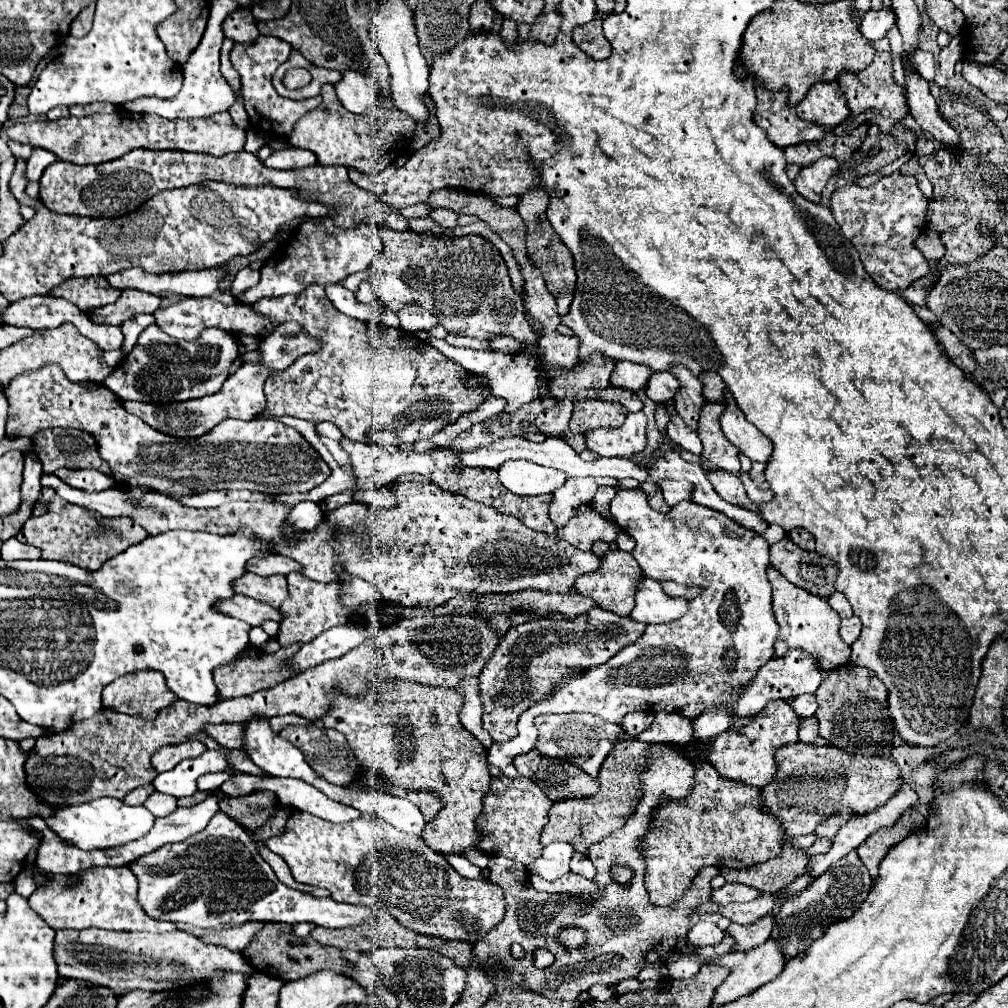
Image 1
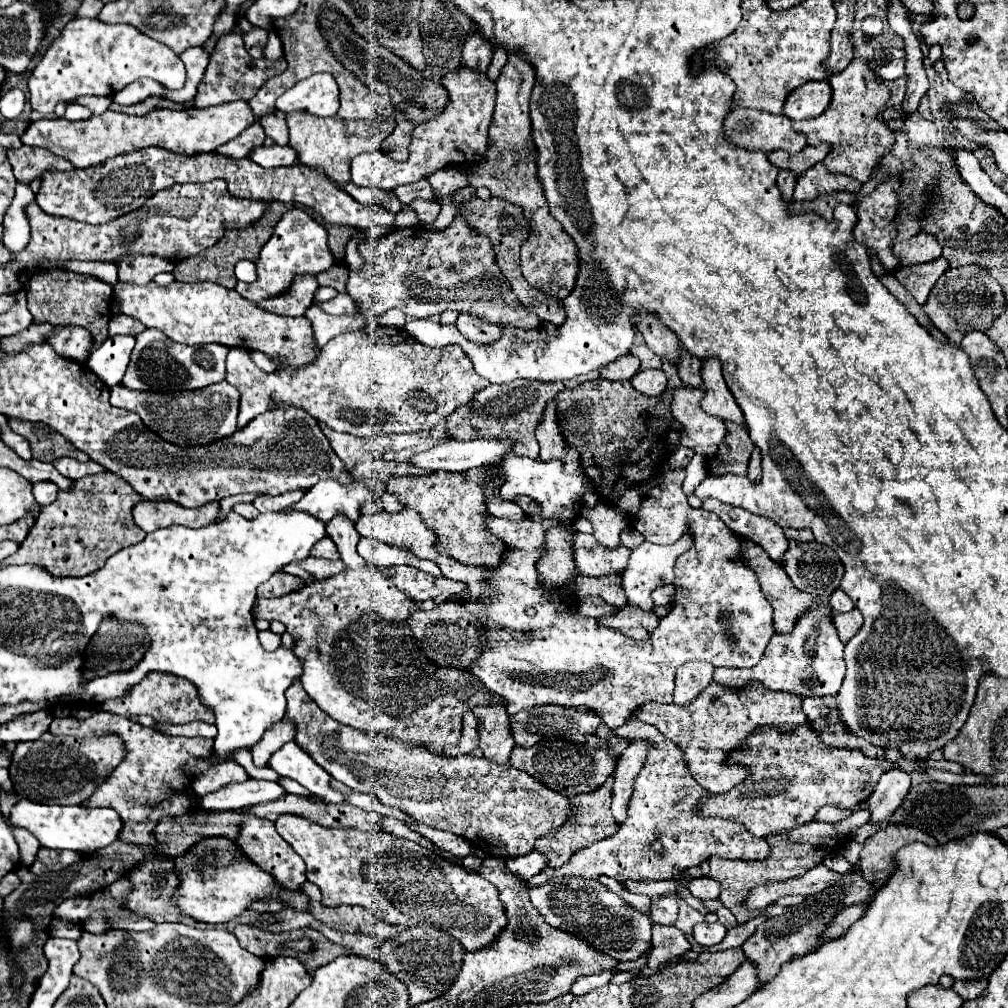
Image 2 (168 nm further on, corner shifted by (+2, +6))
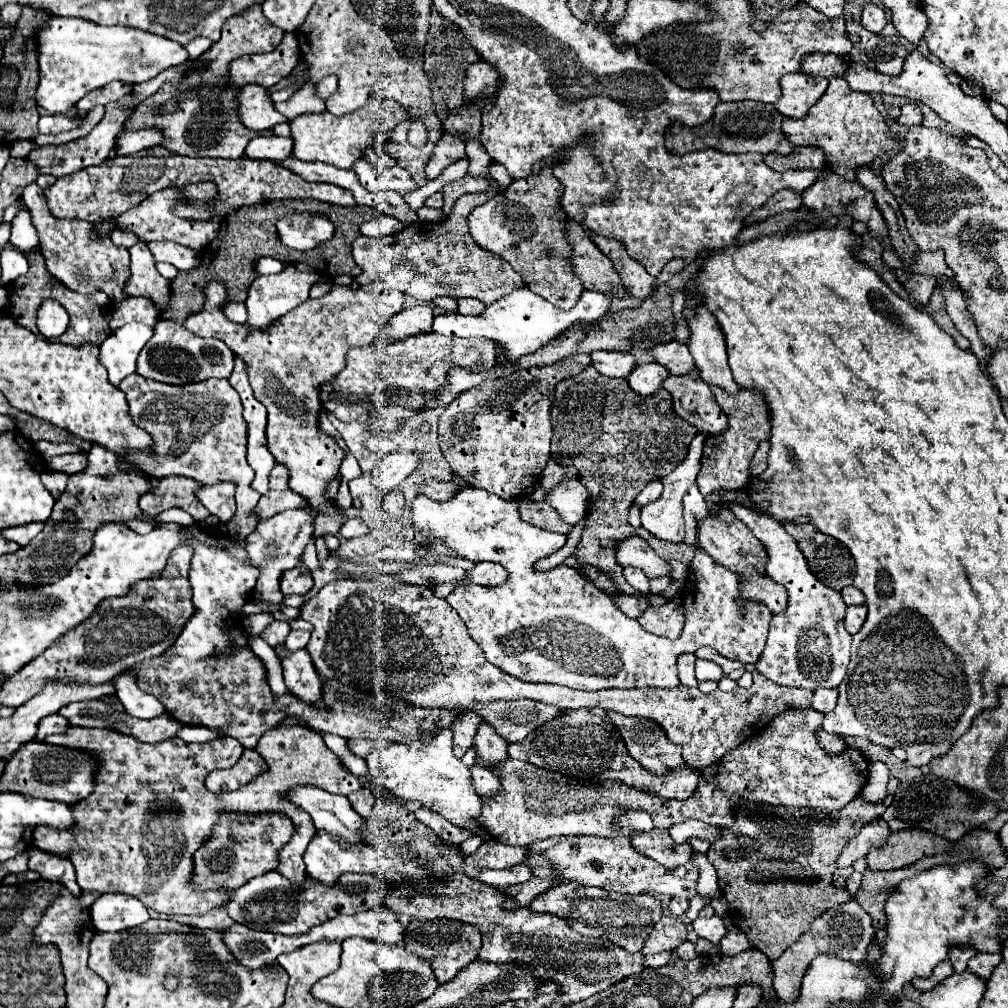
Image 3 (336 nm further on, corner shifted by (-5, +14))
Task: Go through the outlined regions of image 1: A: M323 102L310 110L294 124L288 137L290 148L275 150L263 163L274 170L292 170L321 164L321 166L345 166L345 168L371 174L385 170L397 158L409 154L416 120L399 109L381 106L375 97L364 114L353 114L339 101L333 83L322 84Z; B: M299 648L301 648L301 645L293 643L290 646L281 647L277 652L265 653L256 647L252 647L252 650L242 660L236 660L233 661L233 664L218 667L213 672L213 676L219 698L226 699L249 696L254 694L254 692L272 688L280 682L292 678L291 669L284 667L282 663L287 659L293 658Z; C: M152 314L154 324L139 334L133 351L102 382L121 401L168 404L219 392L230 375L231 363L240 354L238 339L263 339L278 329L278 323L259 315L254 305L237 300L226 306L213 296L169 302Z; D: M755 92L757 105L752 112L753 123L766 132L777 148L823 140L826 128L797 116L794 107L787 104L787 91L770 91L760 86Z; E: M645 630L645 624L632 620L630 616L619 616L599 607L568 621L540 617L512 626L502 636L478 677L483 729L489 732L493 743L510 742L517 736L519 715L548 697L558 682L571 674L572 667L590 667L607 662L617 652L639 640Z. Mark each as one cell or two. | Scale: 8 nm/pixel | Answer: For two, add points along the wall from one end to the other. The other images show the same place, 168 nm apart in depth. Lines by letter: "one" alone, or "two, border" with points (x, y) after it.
A: two, border (291, 147), (308, 149), (315, 156), (316, 162)
B: one
C: two, border (154, 324), (179, 340), (197, 339), (207, 327), (222, 329), (237, 339)
D: one
E: one

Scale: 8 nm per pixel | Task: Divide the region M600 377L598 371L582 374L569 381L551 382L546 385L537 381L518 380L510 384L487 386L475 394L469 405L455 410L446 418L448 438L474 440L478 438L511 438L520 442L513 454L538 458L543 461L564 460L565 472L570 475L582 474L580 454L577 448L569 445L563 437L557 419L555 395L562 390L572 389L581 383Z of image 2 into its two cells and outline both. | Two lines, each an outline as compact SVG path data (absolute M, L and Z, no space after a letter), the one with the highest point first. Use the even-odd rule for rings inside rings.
M592 371L569 381L551 382L550 385L524 380L513 381L504 385L490 384L484 390L479 390L469 405L455 410L446 418L447 436L450 439L461 441L478 438L516 439L520 442L520 445L516 446L513 454L538 458L540 447L535 436L535 430L537 424L542 420L546 405L550 400L555 399L555 395L562 390L575 388L583 382L595 380L598 377L600 377L599 372Z
M550 400L546 405L542 420L536 426L535 436L540 447L539 459L543 461L564 460L564 469L567 474L582 474L580 454L577 448L565 441L560 430L556 400Z

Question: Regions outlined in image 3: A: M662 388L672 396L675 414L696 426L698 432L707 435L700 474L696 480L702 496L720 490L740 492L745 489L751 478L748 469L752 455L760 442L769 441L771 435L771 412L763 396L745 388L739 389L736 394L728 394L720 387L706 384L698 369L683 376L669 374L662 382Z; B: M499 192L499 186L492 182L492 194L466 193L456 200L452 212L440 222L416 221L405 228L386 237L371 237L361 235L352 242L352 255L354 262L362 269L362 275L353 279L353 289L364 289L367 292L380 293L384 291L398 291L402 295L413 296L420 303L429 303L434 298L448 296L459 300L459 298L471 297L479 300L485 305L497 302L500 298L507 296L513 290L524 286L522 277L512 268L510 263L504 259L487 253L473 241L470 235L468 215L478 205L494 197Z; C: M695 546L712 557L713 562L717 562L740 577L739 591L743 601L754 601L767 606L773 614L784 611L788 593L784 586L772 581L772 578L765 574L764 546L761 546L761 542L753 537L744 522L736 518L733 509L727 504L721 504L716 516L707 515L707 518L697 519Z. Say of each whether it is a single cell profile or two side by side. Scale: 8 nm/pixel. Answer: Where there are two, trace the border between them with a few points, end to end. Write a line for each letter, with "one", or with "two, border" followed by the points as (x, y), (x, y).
A: two, border (711, 385), (710, 389), (715, 402), (726, 417), (726, 425), (718, 433), (707, 435)
B: one
C: one

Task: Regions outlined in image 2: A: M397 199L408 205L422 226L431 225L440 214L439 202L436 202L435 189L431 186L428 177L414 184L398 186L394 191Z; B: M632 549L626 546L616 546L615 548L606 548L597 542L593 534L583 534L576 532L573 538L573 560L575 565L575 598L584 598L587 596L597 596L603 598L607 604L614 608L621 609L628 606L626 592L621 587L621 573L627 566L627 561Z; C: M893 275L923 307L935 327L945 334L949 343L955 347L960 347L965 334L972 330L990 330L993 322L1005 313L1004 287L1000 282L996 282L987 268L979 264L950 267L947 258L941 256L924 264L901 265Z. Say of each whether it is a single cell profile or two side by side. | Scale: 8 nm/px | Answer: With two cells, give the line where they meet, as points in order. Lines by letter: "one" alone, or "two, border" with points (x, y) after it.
A: two, border (434, 201), (420, 198), (408, 205)
B: two, border (620, 573), (609, 572), (599, 576), (581, 574), (575, 576)
C: two, border (949, 266), (932, 285), (923, 306)

